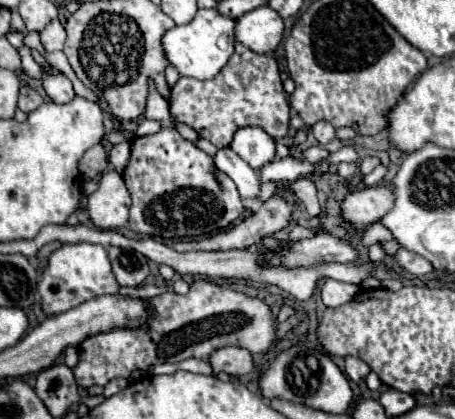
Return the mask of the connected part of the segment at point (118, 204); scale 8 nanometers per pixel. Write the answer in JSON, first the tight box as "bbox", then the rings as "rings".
{"bbox":[88,169,130,229],"rings":[[[114,169],[104,171],[98,181],[98,189],[88,197],[88,213],[96,227],[118,229],[128,221],[130,193],[124,179]]]}

